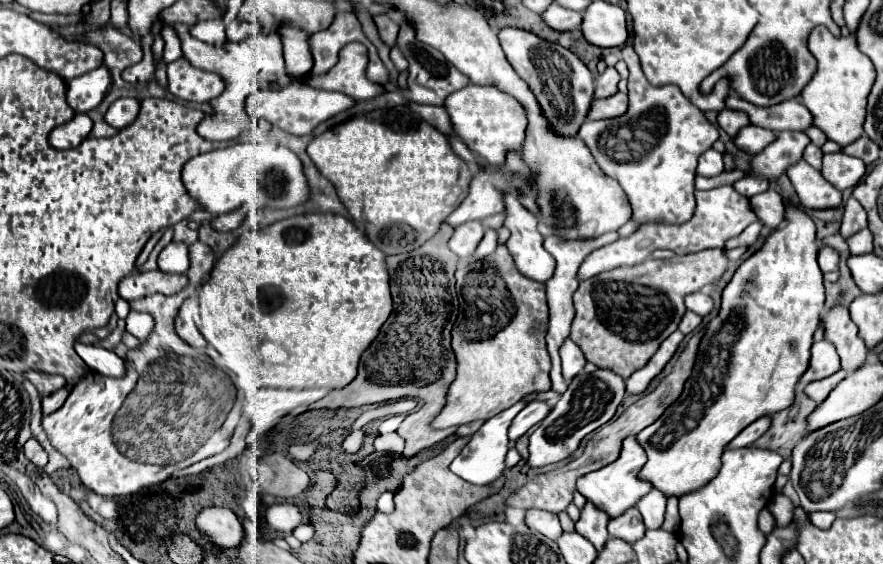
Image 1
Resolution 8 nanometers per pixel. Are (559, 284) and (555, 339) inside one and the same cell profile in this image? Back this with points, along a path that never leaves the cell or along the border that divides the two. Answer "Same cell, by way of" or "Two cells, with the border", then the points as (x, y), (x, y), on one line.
Same cell, by way of (559, 312)

